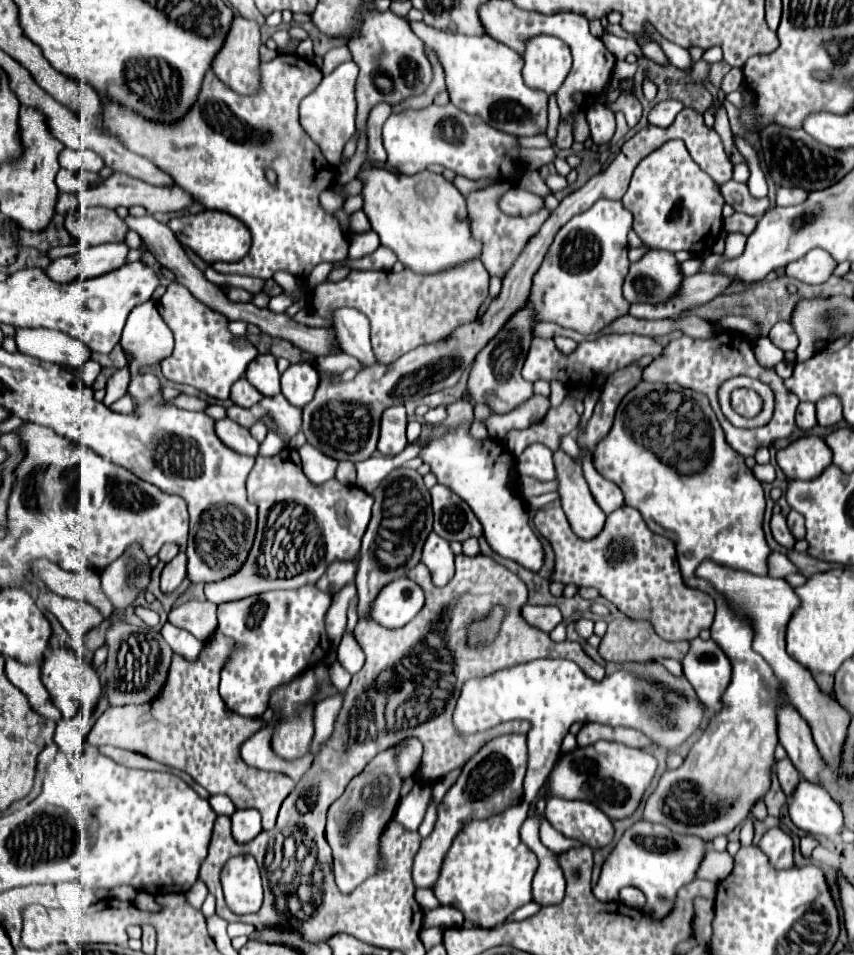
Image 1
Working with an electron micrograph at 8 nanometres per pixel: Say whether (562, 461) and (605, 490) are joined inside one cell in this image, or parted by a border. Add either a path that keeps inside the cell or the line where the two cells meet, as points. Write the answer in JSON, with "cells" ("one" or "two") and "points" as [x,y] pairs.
{"cells":"two","points":[[581,463],[588,488],[590,488],[596,504],[607,515]]}

